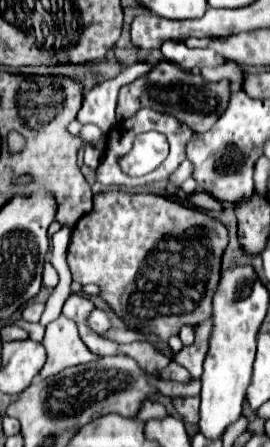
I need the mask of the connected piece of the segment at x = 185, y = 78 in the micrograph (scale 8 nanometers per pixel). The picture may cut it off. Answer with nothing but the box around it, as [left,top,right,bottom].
[116,60,230,132]

